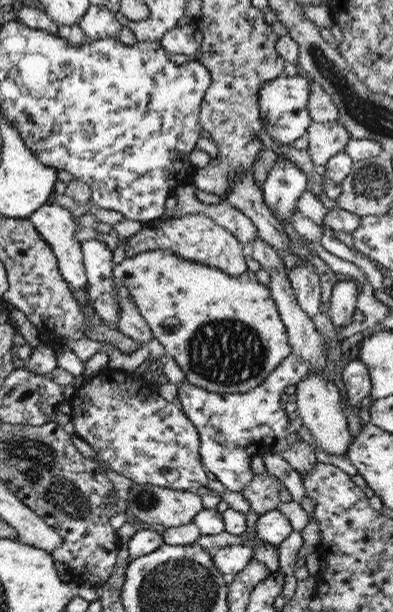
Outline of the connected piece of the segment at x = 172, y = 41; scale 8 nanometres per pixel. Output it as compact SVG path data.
M189 22L181 27L173 27L160 38L161 46L169 54L195 55L202 41L202 34L196 29L195 22Z

